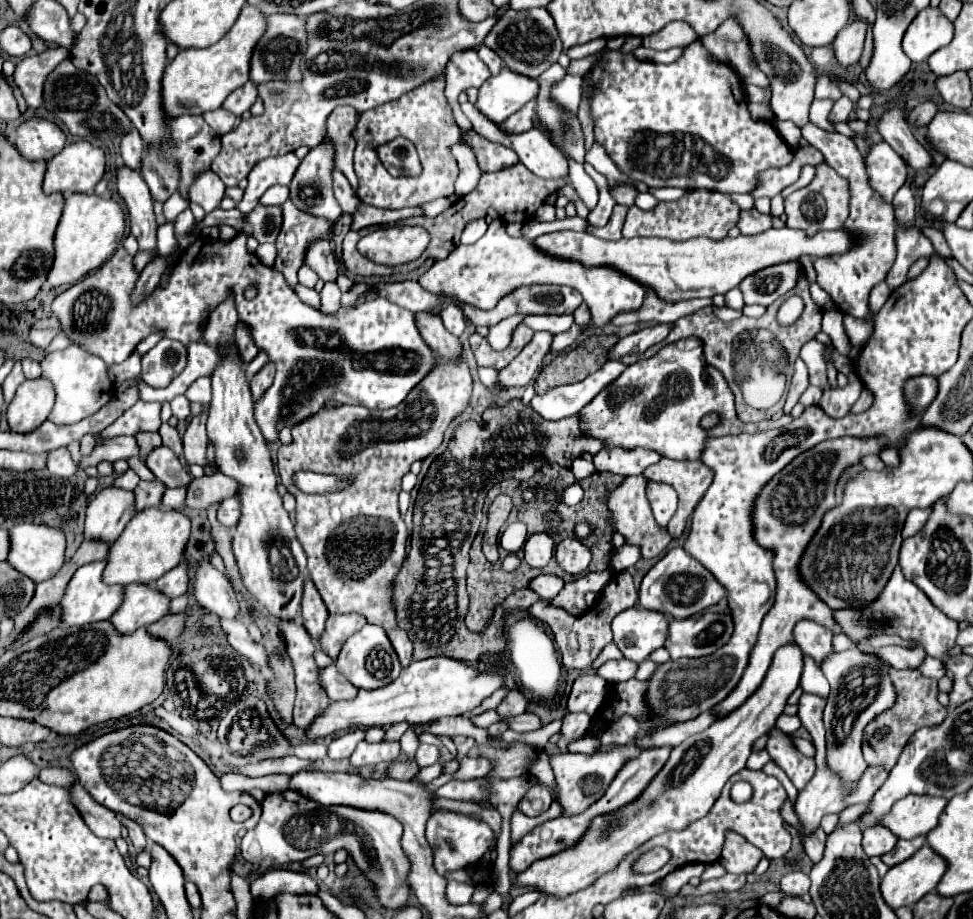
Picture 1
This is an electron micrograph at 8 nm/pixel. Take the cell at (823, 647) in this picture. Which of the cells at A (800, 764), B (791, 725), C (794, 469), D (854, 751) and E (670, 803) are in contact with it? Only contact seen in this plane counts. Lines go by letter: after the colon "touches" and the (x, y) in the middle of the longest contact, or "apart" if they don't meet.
A: apart
B: apart
C: touches (811, 620)
D: touches (826, 658)
E: touches (799, 647)

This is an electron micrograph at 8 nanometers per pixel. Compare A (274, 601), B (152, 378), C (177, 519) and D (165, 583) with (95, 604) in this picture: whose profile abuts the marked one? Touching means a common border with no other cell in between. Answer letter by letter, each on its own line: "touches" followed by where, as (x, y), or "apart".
A: apart
B: apart
C: touches (108, 582)
D: apart

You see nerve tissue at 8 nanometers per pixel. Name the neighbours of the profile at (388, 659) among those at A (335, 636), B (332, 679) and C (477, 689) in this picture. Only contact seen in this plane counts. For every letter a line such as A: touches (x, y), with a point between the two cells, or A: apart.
A: touches (349, 637)
B: touches (345, 677)
C: touches (385, 685)

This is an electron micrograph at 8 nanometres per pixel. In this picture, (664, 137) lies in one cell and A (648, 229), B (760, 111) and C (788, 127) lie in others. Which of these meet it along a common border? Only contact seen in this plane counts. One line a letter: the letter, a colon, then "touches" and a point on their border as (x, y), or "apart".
A: touches (709, 190)
B: touches (754, 118)
C: touches (781, 137)

